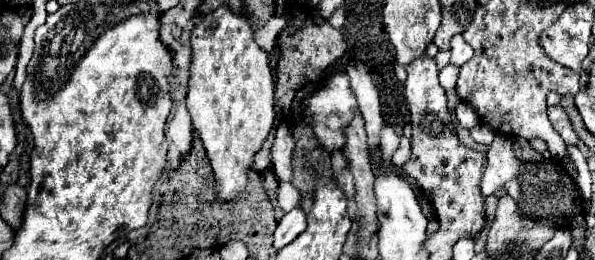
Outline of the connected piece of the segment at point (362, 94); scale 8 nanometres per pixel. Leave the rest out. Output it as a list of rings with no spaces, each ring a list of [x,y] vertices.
[[[351,64],[347,68],[353,94],[357,96],[361,114],[365,118],[365,130],[369,136],[369,150],[379,148],[381,128],[385,126],[381,116],[381,96],[373,81],[373,72],[365,64]]]

